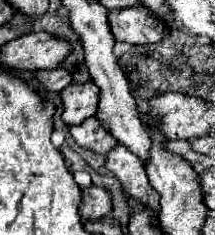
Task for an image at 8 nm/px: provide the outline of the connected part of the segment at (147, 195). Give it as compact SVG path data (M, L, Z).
M120 144L106 156L106 168L120 180L124 192L138 200L144 208L150 212L160 212L160 196L154 192L154 188L148 182L146 170L138 156L134 156L130 150L122 148Z

